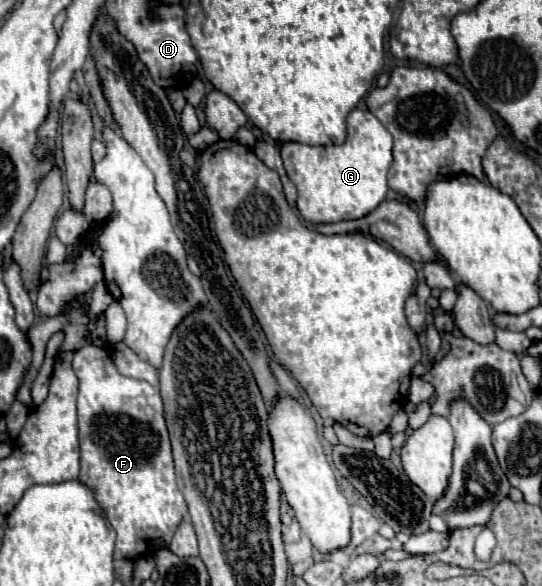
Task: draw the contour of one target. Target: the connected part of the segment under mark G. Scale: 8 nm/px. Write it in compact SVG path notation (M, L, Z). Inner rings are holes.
M365 109L347 115L347 137L341 145L311 147L285 143L281 157L285 171L299 189L299 213L309 223L337 223L365 217L387 197L387 171L391 165L391 133ZM297 175L297 181L295 181Z

